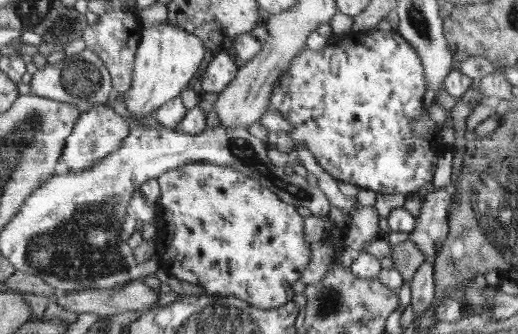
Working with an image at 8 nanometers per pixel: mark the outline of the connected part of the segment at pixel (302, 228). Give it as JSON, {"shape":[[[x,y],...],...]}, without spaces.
{"shape":[[[195,162],[186,167],[179,167],[173,173],[159,179],[161,184],[161,197],[158,202],[157,228],[158,248],[160,248],[160,259],[162,267],[176,277],[190,284],[200,286],[207,294],[226,295],[240,298],[262,310],[270,310],[284,306],[294,298],[294,282],[302,278],[302,272],[312,262],[312,244],[306,239],[306,219],[300,216],[297,206],[287,203],[280,195],[267,189],[258,183],[258,180],[243,174],[240,170],[234,170],[230,166],[217,166],[214,163]]]}

